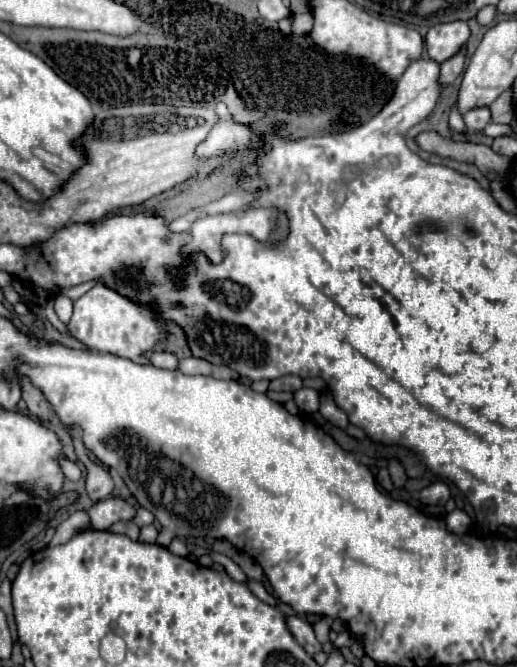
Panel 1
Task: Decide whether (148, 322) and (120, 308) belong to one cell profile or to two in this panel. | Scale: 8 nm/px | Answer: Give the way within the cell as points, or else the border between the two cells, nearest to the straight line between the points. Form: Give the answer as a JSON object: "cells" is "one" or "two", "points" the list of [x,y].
{"cells":"one","points":[[133,314]]}

